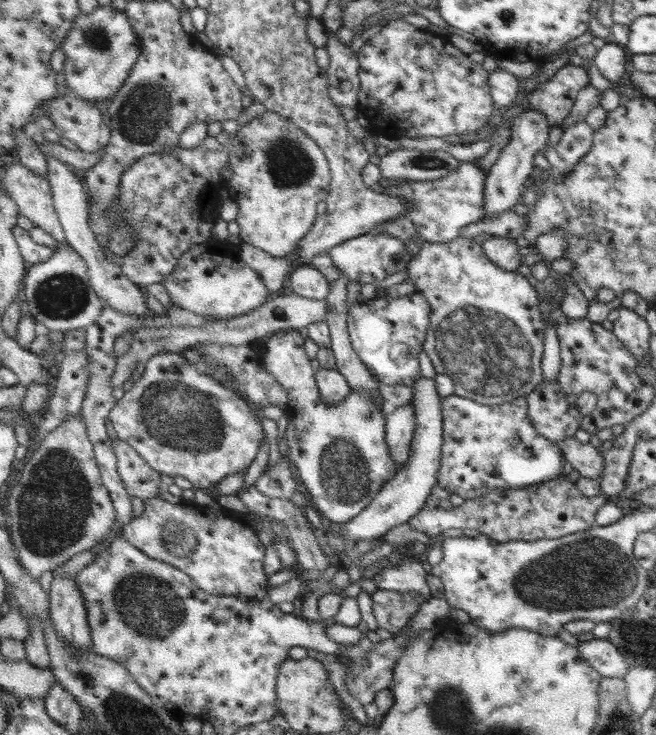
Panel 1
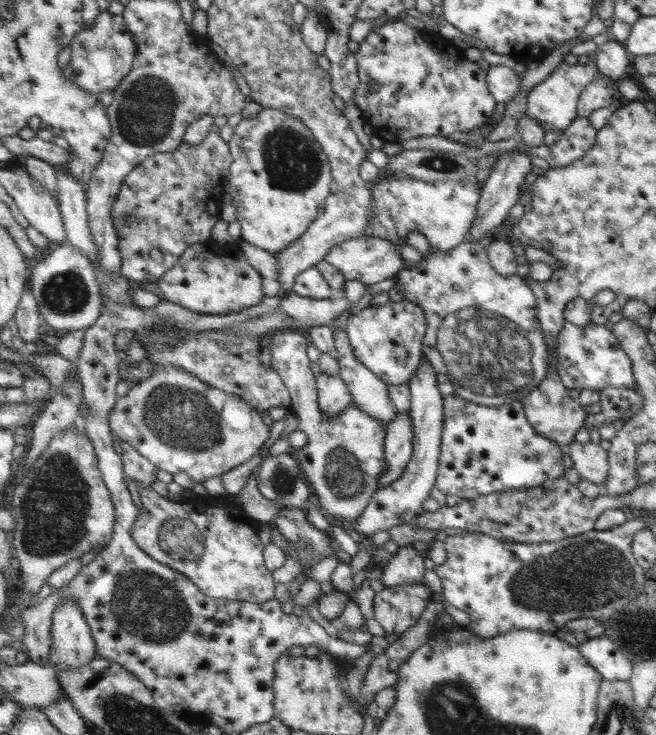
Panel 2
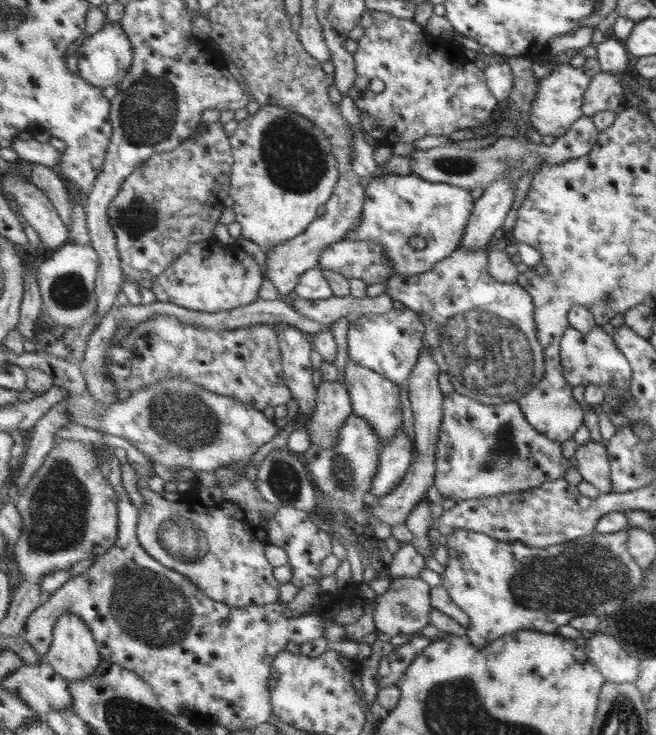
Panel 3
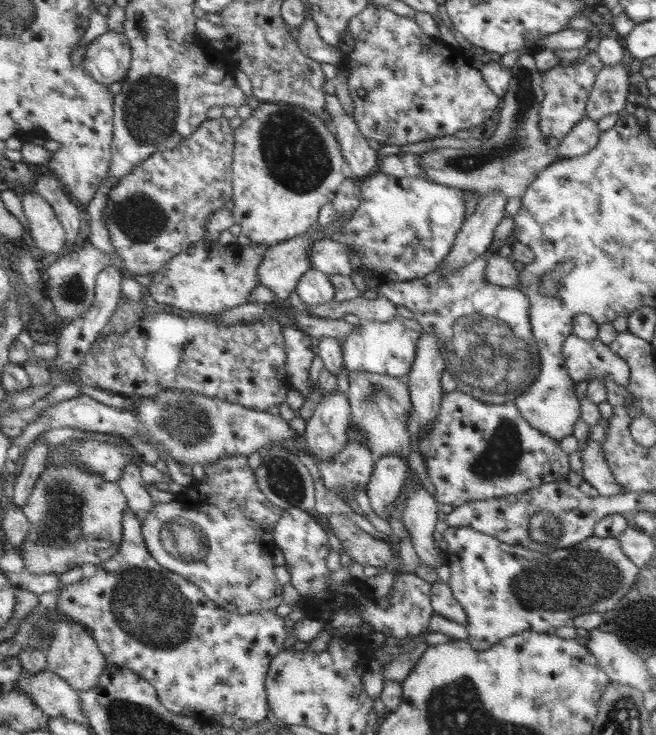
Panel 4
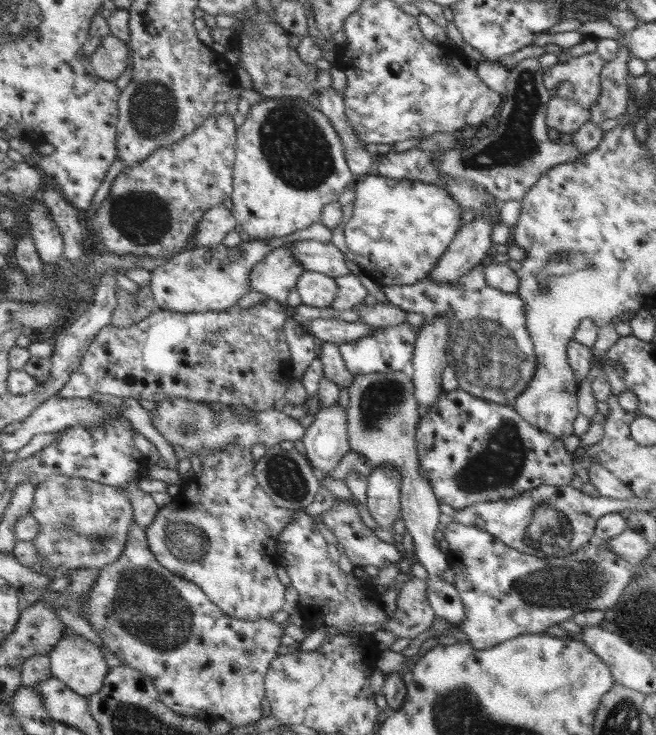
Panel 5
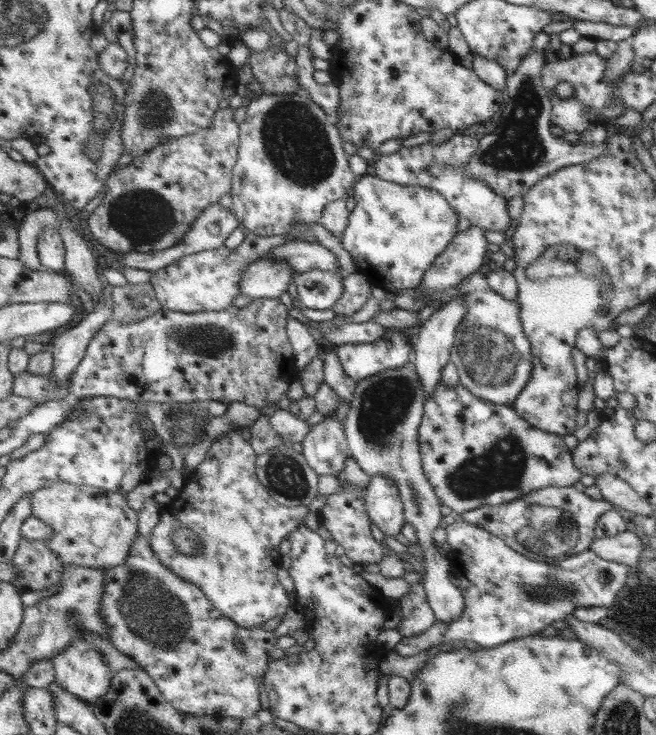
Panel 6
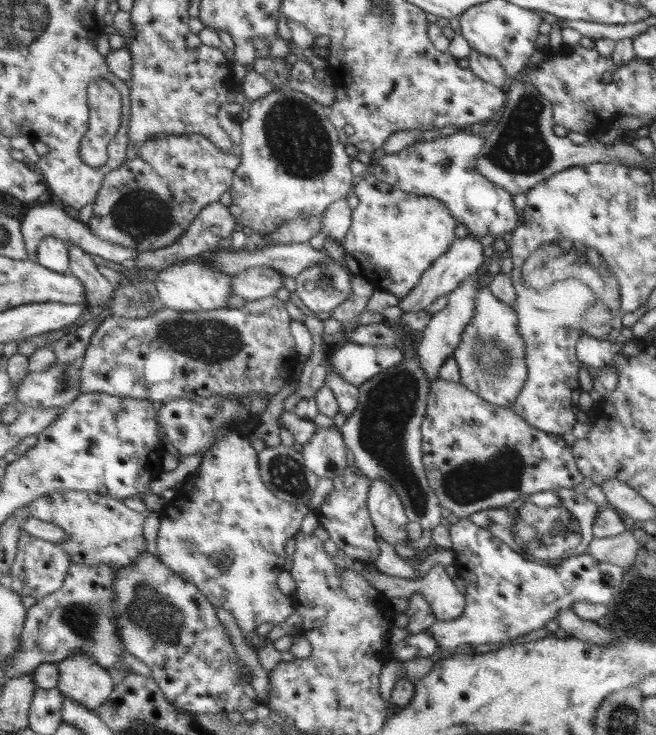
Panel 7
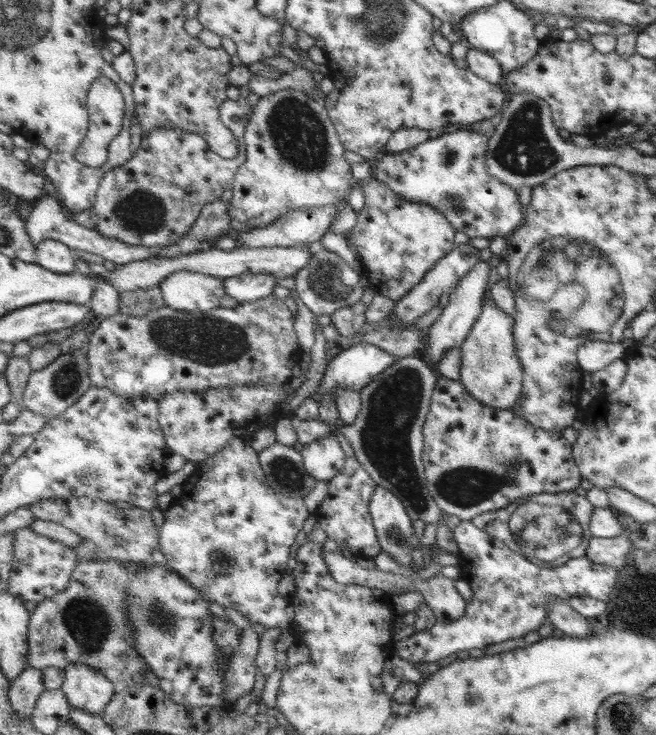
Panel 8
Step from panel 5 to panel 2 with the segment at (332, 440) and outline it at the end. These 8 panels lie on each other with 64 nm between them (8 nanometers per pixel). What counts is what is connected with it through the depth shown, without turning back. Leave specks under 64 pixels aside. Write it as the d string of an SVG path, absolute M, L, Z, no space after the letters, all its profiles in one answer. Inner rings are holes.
M321 372L317 376L317 390L321 396L321 410L325 410L327 416L339 416L341 410L347 410L353 404L353 396L341 374Z

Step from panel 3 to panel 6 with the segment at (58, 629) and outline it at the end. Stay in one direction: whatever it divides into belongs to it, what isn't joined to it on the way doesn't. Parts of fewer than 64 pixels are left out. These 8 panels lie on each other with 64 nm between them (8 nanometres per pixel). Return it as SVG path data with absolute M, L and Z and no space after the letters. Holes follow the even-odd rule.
M75 638L53 658L53 664L57 682L89 704L99 702L111 690L115 672L105 664L99 650L87 646L83 638Z

